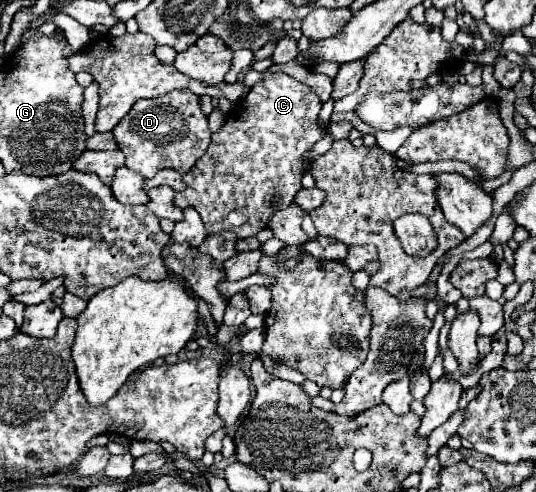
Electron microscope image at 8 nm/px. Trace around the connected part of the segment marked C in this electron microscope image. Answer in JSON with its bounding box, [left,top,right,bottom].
[172,73,324,247]

